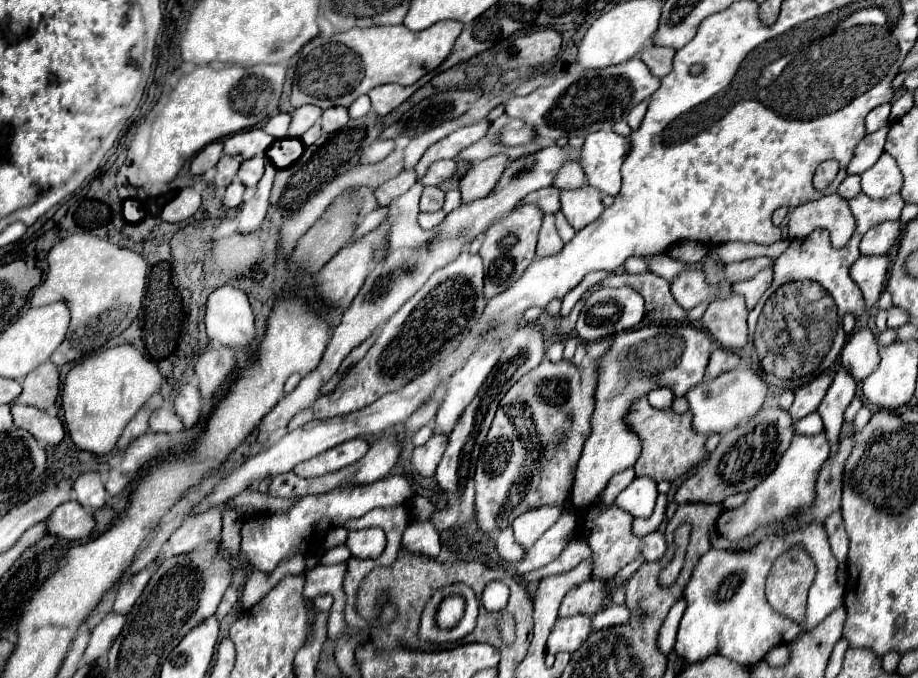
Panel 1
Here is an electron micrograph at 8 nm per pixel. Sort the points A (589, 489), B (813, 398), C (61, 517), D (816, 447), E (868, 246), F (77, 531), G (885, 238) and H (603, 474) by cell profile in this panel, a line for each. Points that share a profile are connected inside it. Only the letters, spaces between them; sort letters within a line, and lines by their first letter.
A H
B
C F
D
E G

